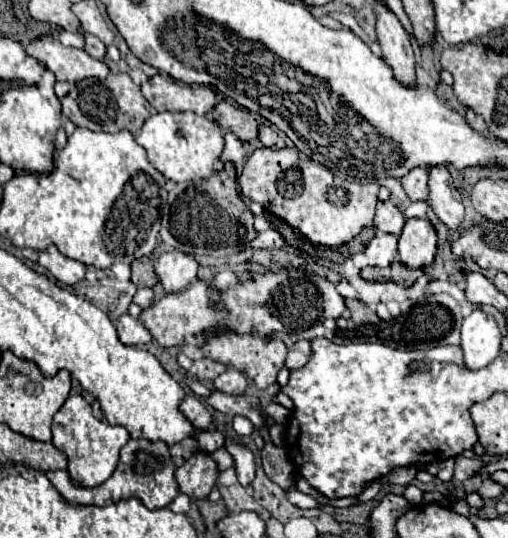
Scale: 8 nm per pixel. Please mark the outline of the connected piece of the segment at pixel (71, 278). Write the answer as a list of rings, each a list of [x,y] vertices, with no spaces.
[[[50,247],[50,249],[42,251],[38,263],[42,267],[46,267],[64,285],[76,285],[86,275],[86,265],[84,263],[64,257],[56,247]]]

